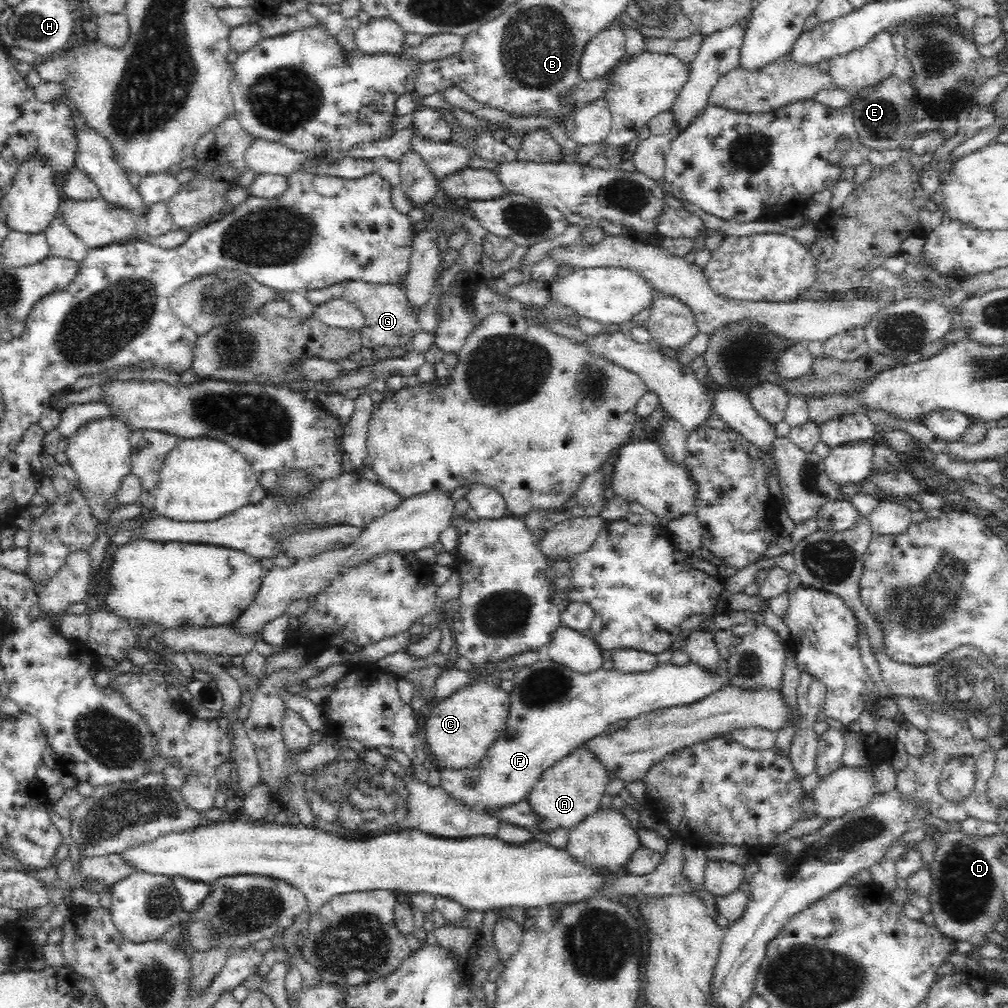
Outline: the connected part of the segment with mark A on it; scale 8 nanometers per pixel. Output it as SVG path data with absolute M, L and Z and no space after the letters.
M580 744L570 754L547 768L527 796L532 809L542 817L539 832L550 832L557 828L569 830L587 816L601 810L600 801L605 795L610 777L606 765L586 744Z

